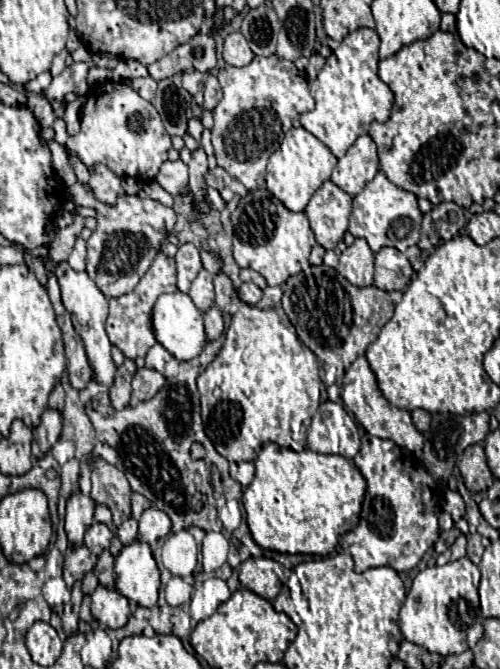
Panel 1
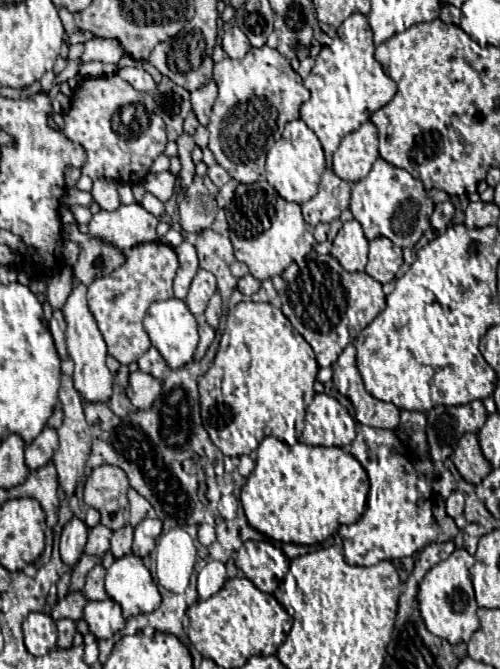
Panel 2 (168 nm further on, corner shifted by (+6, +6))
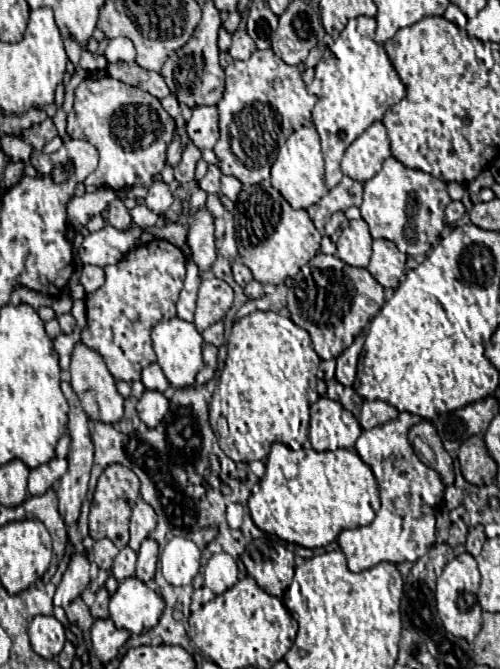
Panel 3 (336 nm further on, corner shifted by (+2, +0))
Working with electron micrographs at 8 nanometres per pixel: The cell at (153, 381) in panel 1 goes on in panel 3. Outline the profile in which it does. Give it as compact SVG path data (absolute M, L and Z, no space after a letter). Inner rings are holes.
M146 390L144 396L138 400L136 410L140 414L140 420L148 426L154 428L158 426L158 422L162 422L162 418L168 412L168 400L164 398L164 394L154 392L154 390Z

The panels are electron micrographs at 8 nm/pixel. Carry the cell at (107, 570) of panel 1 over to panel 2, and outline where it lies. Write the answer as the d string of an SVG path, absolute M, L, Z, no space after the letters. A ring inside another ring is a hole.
M96 564L88 576L86 576L86 586L84 586L84 596L86 600L106 600L108 594L104 590L104 566L102 564Z

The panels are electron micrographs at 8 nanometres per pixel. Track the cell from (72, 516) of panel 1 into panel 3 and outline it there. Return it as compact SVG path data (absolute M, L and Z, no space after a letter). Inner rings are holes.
M86 554L72 556L68 570L62 576L60 586L56 588L56 596L54 596L56 606L66 608L72 600L76 600L88 588L88 582L90 582L88 568L90 568L90 562L88 562Z

